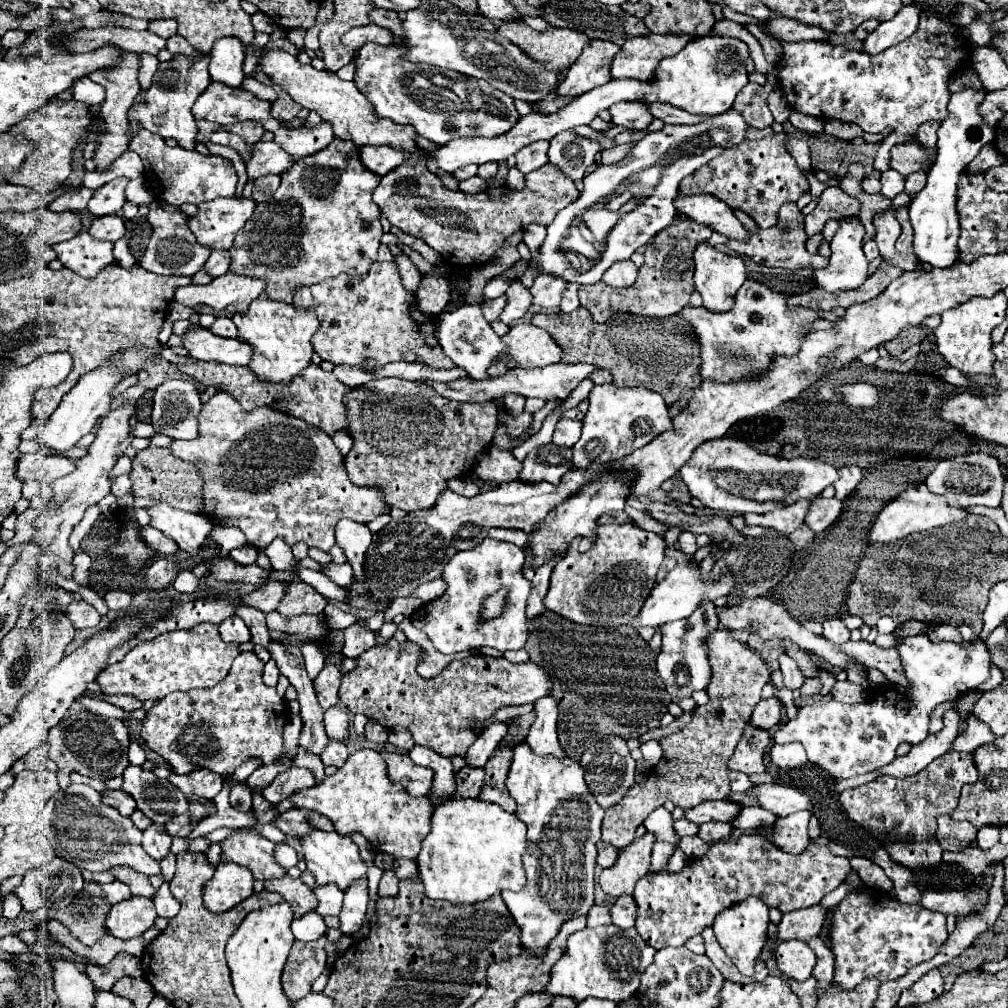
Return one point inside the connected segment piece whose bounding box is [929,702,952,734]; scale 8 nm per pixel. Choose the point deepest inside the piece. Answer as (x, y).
(936, 718)

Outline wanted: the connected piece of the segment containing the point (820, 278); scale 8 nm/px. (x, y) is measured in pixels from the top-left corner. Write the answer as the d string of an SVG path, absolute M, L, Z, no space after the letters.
M848 218L840 222L840 230L836 232L836 236L830 242L832 248L832 256L830 256L830 266L824 270L814 270L812 272L812 282L816 288L824 290L824 292L844 292L844 290L858 290L862 282L866 282L868 278L868 260L862 252L862 242L864 242L864 226L860 224L858 218Z

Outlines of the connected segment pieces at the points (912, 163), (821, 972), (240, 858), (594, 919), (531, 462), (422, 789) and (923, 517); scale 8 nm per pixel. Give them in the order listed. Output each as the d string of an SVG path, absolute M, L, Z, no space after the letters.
M900 142L892 148L892 170L900 172L902 176L908 176L912 172L928 172L936 162L934 154L928 154L928 150L918 142Z
M812 938L808 942L808 946L814 950L814 954L818 958L812 976L816 978L820 990L826 992L830 988L832 978L834 978L834 956L832 956L832 950L828 948L828 944L822 938Z
M240 828L220 842L222 862L236 862L252 870L256 880L272 880L286 876L286 868L274 858L276 844L260 836L256 830Z
M594 904L590 914L588 914L588 926L604 926L604 924L612 924L610 912L604 906Z
M554 444L538 446L528 452L522 462L520 478L522 482L560 482L562 474L566 474L572 466L572 450L558 448Z
M380 752L384 762L386 762L386 770L388 770L388 780L392 782L400 782L406 792L414 798L426 796L430 786L432 786L432 770L416 766L408 754L394 754L394 752Z
M916 484L906 488L898 498L888 502L882 512L876 516L876 522L870 530L870 542L894 542L900 538L906 538L914 532L922 532L934 526L944 526L950 522L962 522L968 516L966 510L962 508L952 508L948 506L946 498L932 494L924 484Z

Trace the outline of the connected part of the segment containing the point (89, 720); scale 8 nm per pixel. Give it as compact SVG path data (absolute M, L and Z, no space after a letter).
M82 712L78 718L70 718L54 726L48 734L46 744L50 748L50 758L58 766L58 782L62 788L70 786L72 772L104 782L104 780L122 776L124 768L128 766L126 754L130 746L130 736L122 720L102 718L90 712Z

